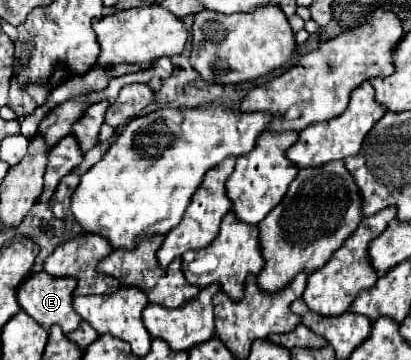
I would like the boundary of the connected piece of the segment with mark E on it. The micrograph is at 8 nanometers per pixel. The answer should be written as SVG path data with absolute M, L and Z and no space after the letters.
M44 271L40 273L34 273L34 275L28 275L20 285L18 285L18 291L16 291L16 299L20 303L20 307L30 315L34 317L44 329L50 329L52 325L60 325L62 331L68 335L72 333L78 325L80 325L80 315L74 313L72 309L72 291L76 287L76 279L72 277L52 277Z

